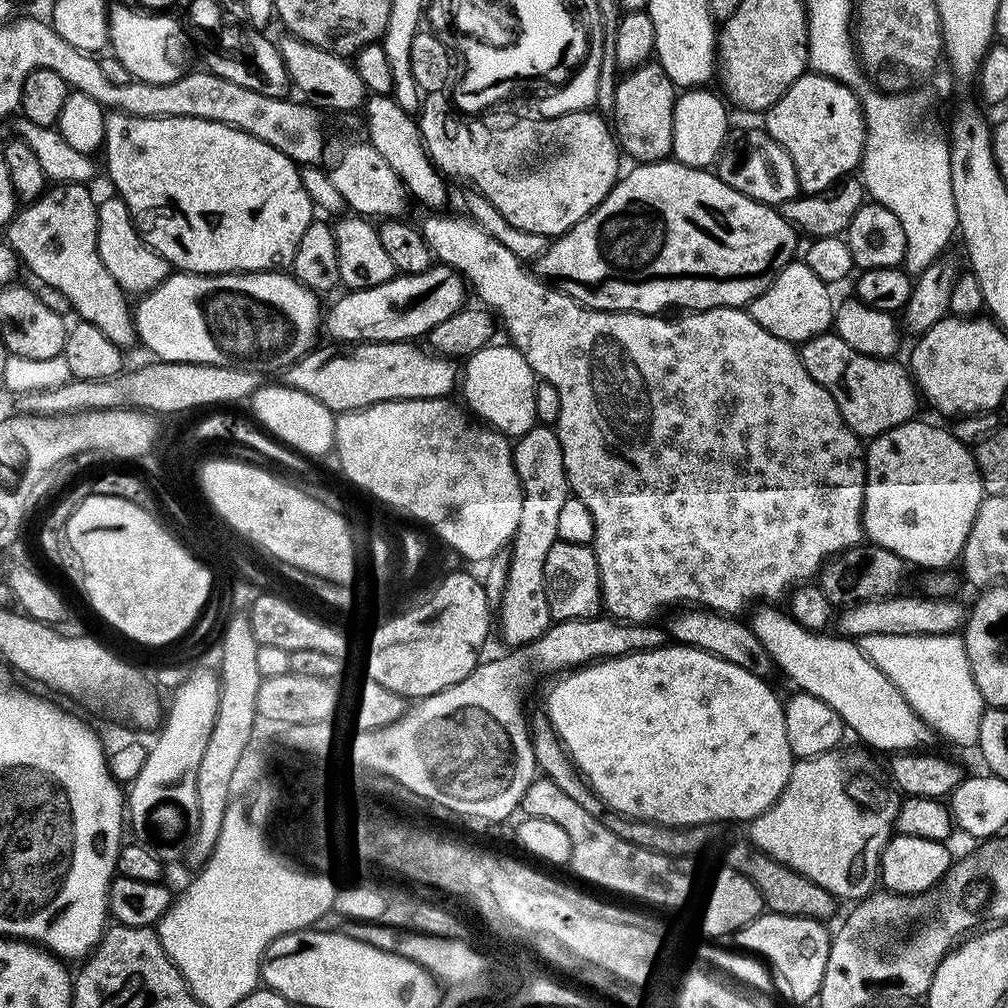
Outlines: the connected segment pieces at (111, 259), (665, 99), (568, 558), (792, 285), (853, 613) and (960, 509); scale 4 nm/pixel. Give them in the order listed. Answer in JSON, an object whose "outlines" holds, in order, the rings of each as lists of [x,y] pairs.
{"outlines":[[[[109,194],[96,206],[96,217],[98,218],[98,230],[96,241],[98,242],[98,254],[102,266],[110,270],[110,278],[118,282],[118,286],[125,293],[147,294],[159,287],[170,275],[170,265],[140,236],[140,231],[132,222],[132,216],[124,201],[115,194]]],[[[646,62],[624,75],[616,84],[615,110],[612,113],[619,147],[625,155],[628,153],[634,157],[637,163],[655,163],[657,160],[665,159],[672,150],[672,103],[676,97],[675,84],[658,62]]],[[[557,539],[556,544],[550,546],[550,554],[546,554],[544,577],[553,621],[583,622],[601,615],[604,595],[600,585],[599,562],[596,560],[595,551],[589,545]]],[[[789,262],[773,278],[771,286],[757,300],[752,301],[750,311],[754,322],[758,322],[758,326],[770,330],[770,334],[774,334],[778,338],[793,342],[813,340],[815,336],[821,336],[824,332],[829,331],[834,324],[834,299],[832,300],[832,296],[828,292],[831,292],[829,285],[824,284],[822,278],[818,278],[818,274],[814,274],[814,270],[810,270],[810,266],[806,266],[803,262]]],[[[931,594],[924,596],[889,596],[885,600],[869,600],[855,604],[837,619],[836,626],[843,635],[861,638],[866,635],[894,636],[950,636],[965,627],[969,609],[963,608],[956,598],[945,598]]],[[[913,418],[867,445],[865,535],[875,547],[898,554],[909,565],[944,570],[951,560],[959,561],[984,498],[975,455],[944,428]]]]}

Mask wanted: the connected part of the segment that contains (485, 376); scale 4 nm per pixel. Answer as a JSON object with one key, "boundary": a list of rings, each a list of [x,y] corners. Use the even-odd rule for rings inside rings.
{"boundary":[[[489,343],[488,347],[480,348],[467,357],[465,366],[462,368],[462,388],[464,384],[463,403],[483,423],[487,424],[489,429],[497,432],[503,432],[509,438],[519,438],[525,436],[527,432],[537,423],[536,420],[536,384],[538,377],[533,372],[532,367],[526,362],[524,355],[518,351],[511,343],[504,344]]]}

